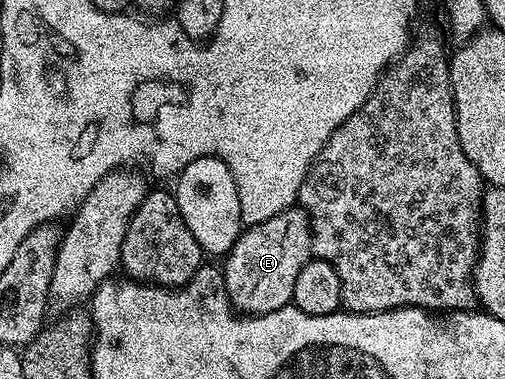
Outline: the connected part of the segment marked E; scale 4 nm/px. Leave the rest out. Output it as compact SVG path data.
M292 207L273 215L273 219L265 219L265 223L244 228L231 252L226 254L221 285L240 314L258 315L286 309L293 302L297 275L312 257L311 224L307 212L301 207Z

